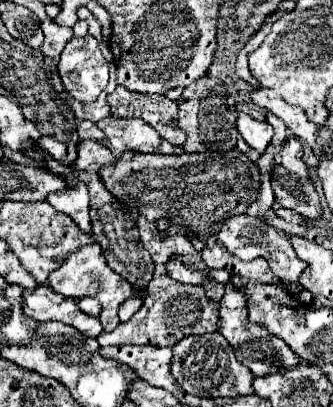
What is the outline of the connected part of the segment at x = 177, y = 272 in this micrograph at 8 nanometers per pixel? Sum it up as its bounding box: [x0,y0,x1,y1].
[166,259,206,285]

